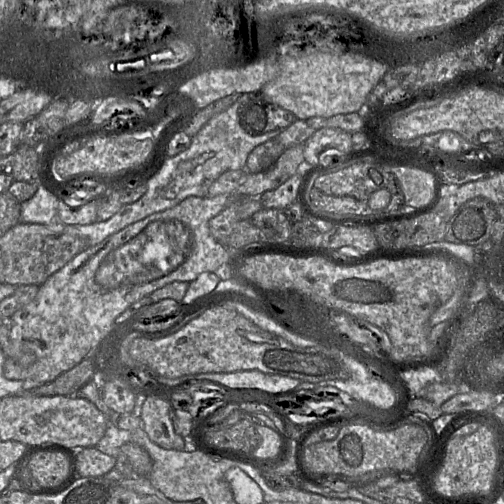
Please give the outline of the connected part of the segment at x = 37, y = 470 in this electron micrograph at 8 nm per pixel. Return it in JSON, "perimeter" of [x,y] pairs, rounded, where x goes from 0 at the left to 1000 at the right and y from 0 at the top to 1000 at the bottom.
{"perimeter":[[[81,895],[69,899],[54,919],[60,940],[71,958],[65,958],[77,972],[89,980],[113,978],[133,958],[141,919],[133,905],[121,897],[109,895]]]}

